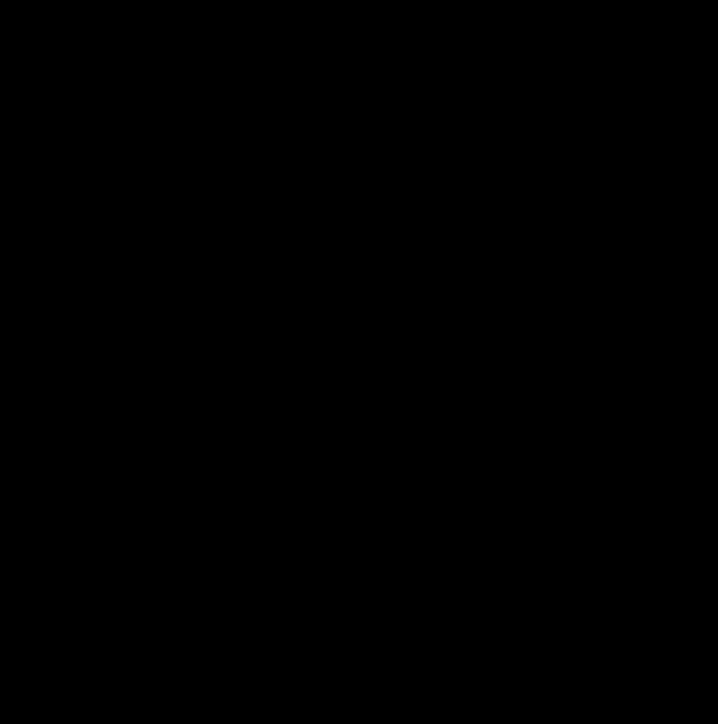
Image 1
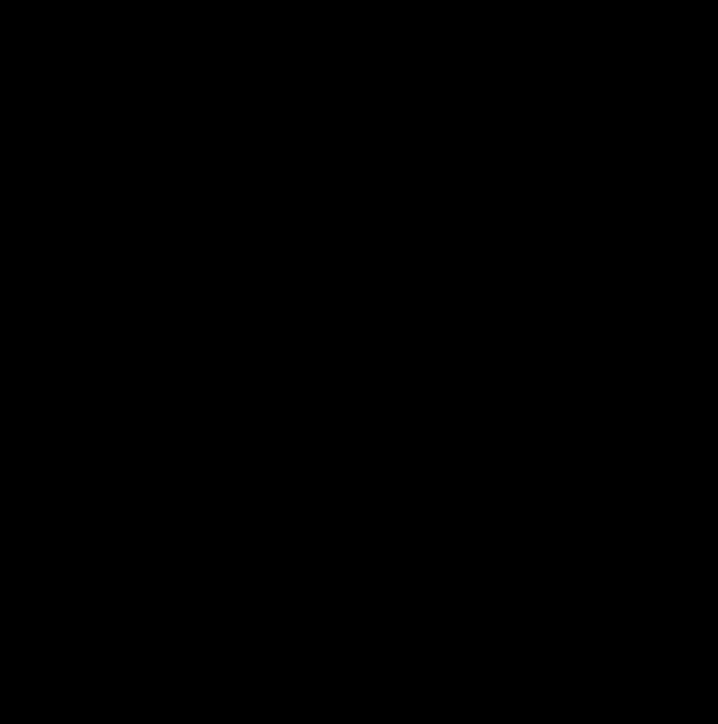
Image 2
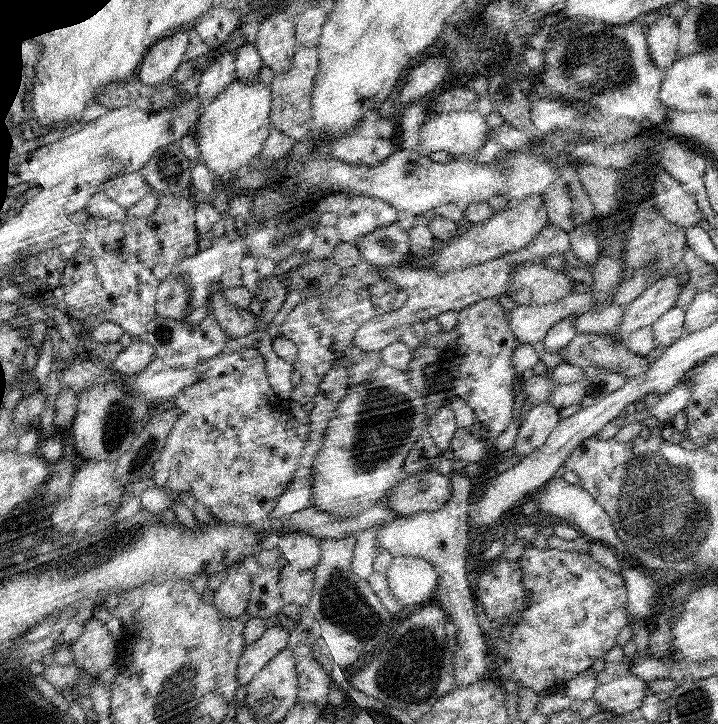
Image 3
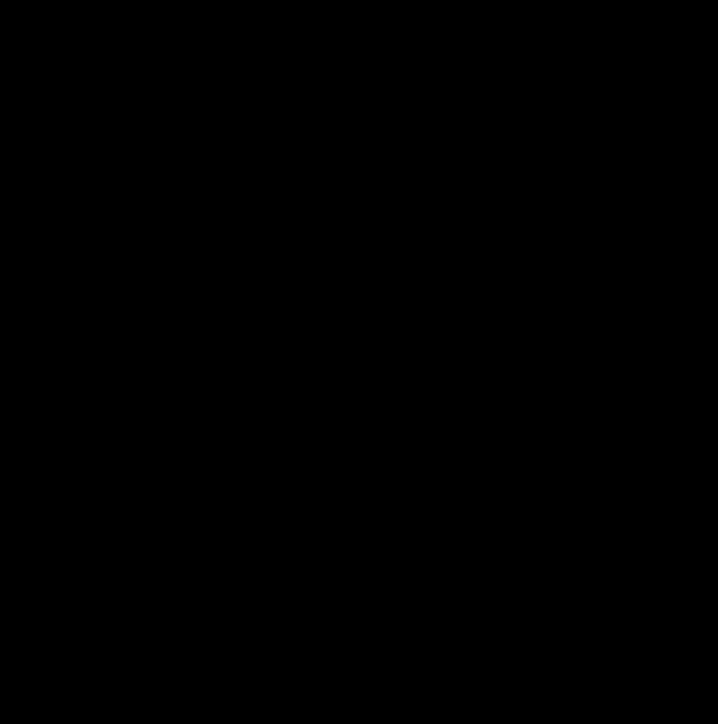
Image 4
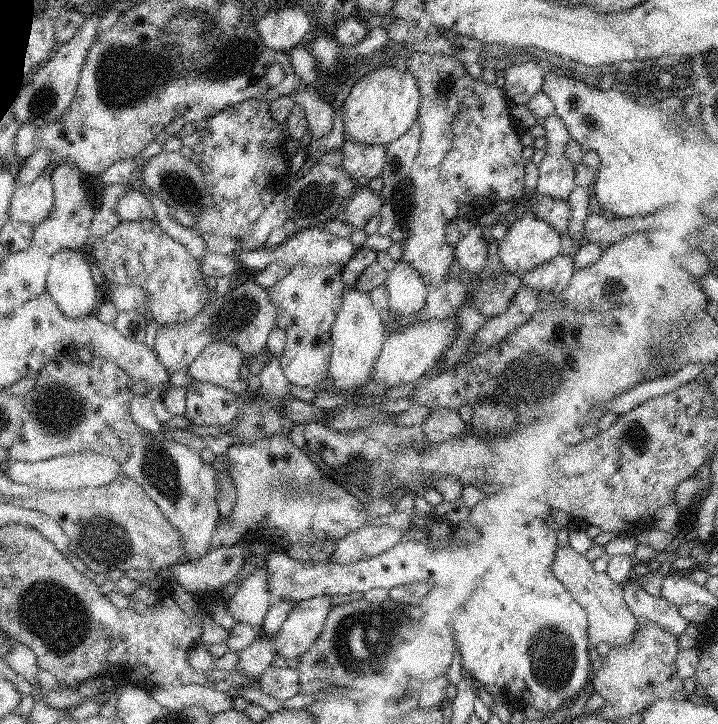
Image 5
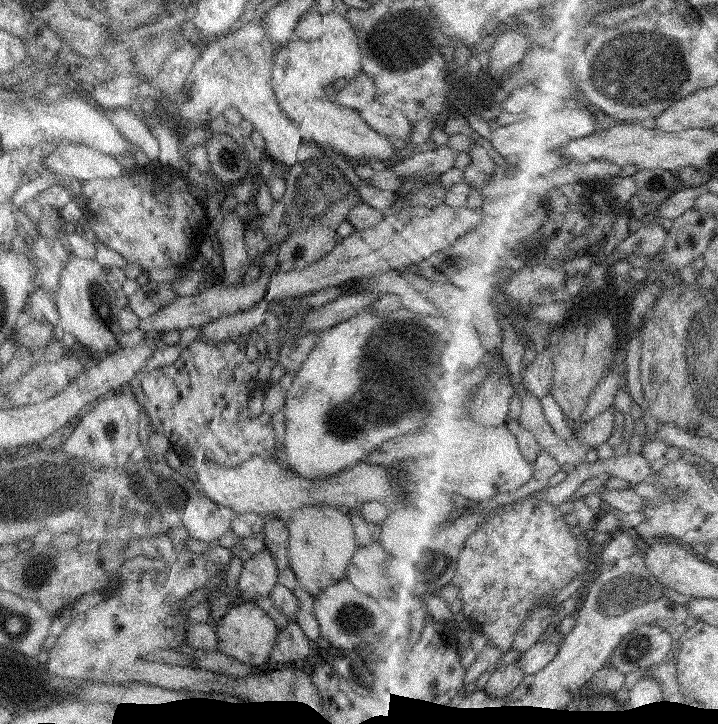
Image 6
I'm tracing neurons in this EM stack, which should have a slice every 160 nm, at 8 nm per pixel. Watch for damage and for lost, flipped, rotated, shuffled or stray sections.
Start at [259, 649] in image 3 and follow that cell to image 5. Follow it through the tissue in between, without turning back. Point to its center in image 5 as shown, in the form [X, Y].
[308, 618]

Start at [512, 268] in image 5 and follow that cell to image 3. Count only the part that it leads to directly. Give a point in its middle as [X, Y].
[461, 135]

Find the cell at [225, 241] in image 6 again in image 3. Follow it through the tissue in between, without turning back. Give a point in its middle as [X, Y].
[238, 322]

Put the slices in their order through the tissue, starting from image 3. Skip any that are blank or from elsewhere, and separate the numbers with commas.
3, 6, 5

